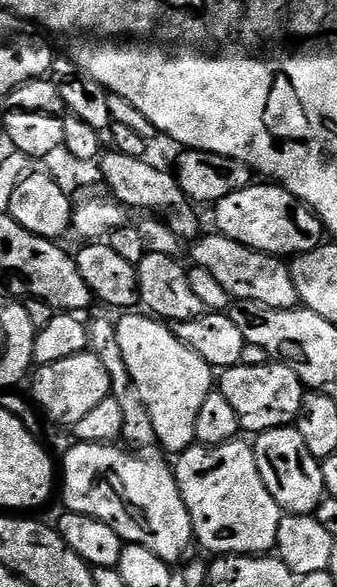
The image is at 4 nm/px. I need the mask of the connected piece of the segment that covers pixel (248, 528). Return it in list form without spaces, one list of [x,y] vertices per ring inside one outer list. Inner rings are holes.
[[[245,439],[229,440],[227,444],[215,444],[213,446],[191,446],[177,457],[178,461],[173,461],[174,477],[178,483],[180,494],[184,498],[184,506],[188,506],[188,514],[192,518],[192,526],[194,527],[194,538],[199,545],[203,544],[208,551],[213,554],[229,554],[232,556],[252,556],[255,554],[266,554],[277,545],[278,527],[283,518],[283,511],[279,508],[278,503],[272,498],[272,494],[268,494],[268,486],[264,486],[264,482],[260,478],[260,470],[256,466],[256,458],[254,457],[254,449],[249,443],[245,444]]]

